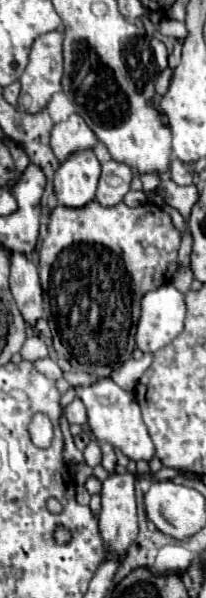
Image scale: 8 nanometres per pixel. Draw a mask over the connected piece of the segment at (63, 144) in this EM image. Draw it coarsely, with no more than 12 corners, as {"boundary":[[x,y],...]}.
{"boundary":[[79,115],[57,123],[51,147],[61,163],[93,149],[97,135]]}

